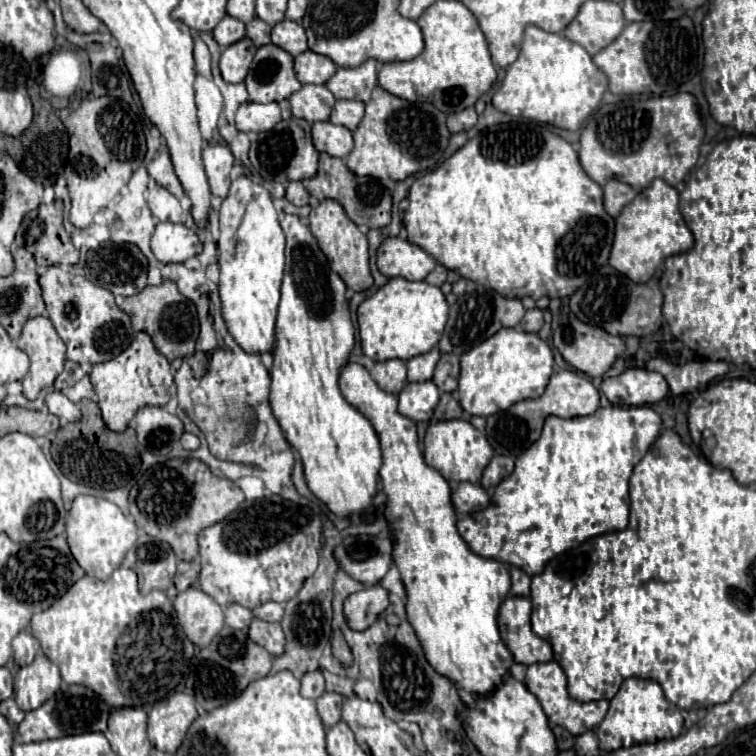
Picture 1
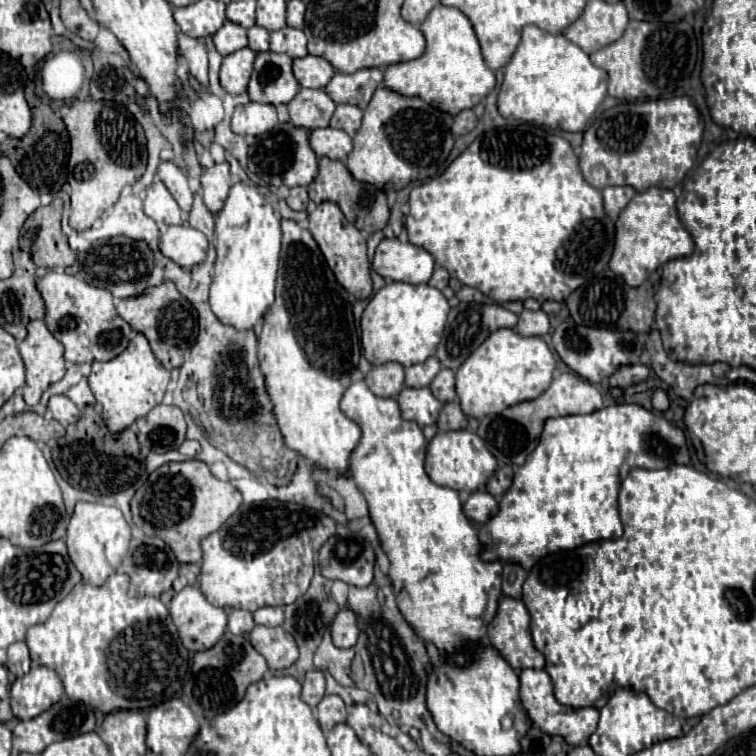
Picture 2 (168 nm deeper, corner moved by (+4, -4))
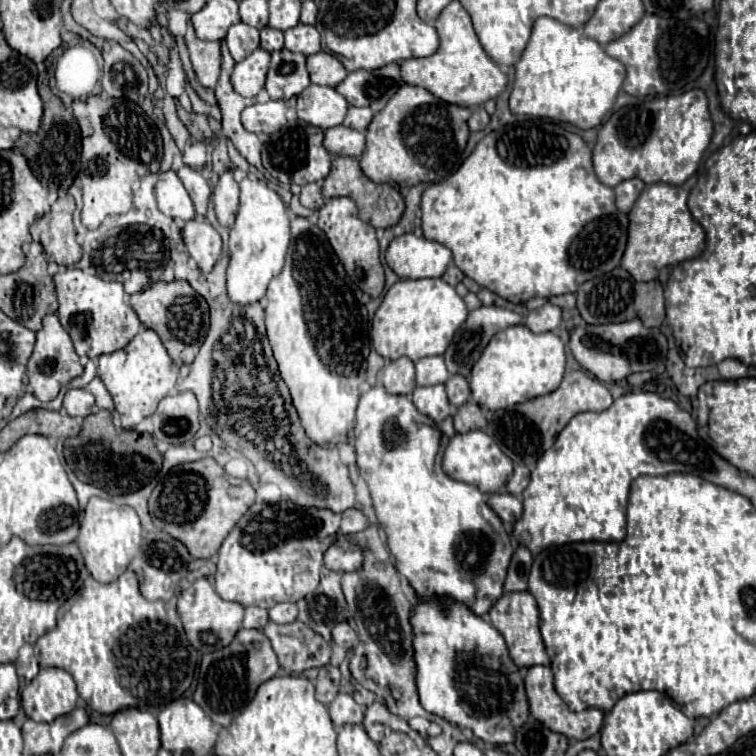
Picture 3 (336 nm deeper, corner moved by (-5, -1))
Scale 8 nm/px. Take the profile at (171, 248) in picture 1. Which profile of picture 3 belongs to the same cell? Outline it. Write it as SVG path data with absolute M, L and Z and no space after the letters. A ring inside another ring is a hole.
M189 220L183 228L183 242L189 250L189 256L197 262L199 270L203 274L211 272L223 250L219 232L209 222Z

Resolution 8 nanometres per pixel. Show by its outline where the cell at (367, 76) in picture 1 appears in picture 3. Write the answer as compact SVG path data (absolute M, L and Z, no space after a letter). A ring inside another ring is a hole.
M387 64L371 72L349 72L347 78L337 86L337 92L343 94L351 106L367 106L373 112L379 112L401 86L403 78L399 64Z

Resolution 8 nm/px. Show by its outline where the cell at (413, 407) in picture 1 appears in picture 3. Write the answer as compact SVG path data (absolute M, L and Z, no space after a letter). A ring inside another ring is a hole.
M425 386L425 388L415 388L413 394L413 404L417 410L425 416L429 416L435 424L441 424L449 414L451 414L451 404L445 394L445 386Z

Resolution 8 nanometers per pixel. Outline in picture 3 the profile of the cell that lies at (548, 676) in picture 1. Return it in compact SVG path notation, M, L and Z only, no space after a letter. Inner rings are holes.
M531 666L525 676L525 690L529 698L529 710L535 720L539 720L543 726L549 726L549 730L559 732L567 736L569 740L587 740L593 734L601 730L603 712L597 708L587 708L583 712L573 712L567 708L567 704L559 698L559 694L553 688L553 672L549 666Z

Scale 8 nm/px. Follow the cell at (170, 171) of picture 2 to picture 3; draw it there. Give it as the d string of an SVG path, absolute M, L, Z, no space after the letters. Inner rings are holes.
M183 166L177 174L179 174L183 186L187 188L187 192L189 192L189 196L191 196L191 200L195 204L195 212L197 212L195 218L205 220L207 204L209 204L209 196L211 196L211 188L209 188L207 180L189 166Z

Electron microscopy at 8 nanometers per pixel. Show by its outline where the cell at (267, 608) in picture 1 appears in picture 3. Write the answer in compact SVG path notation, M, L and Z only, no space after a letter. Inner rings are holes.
M283 602L283 604L275 604L271 610L269 610L269 618L277 624L289 624L297 618L297 604L289 604L289 602Z

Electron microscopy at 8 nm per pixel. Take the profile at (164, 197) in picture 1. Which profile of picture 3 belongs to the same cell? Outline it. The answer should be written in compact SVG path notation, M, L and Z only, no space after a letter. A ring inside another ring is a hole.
M167 170L167 172L159 174L159 180L155 184L155 194L157 194L159 210L165 216L169 216L169 220L173 224L175 224L176 218L181 218L181 220L196 220L193 202L189 198L183 182L179 180L179 176L173 170Z

